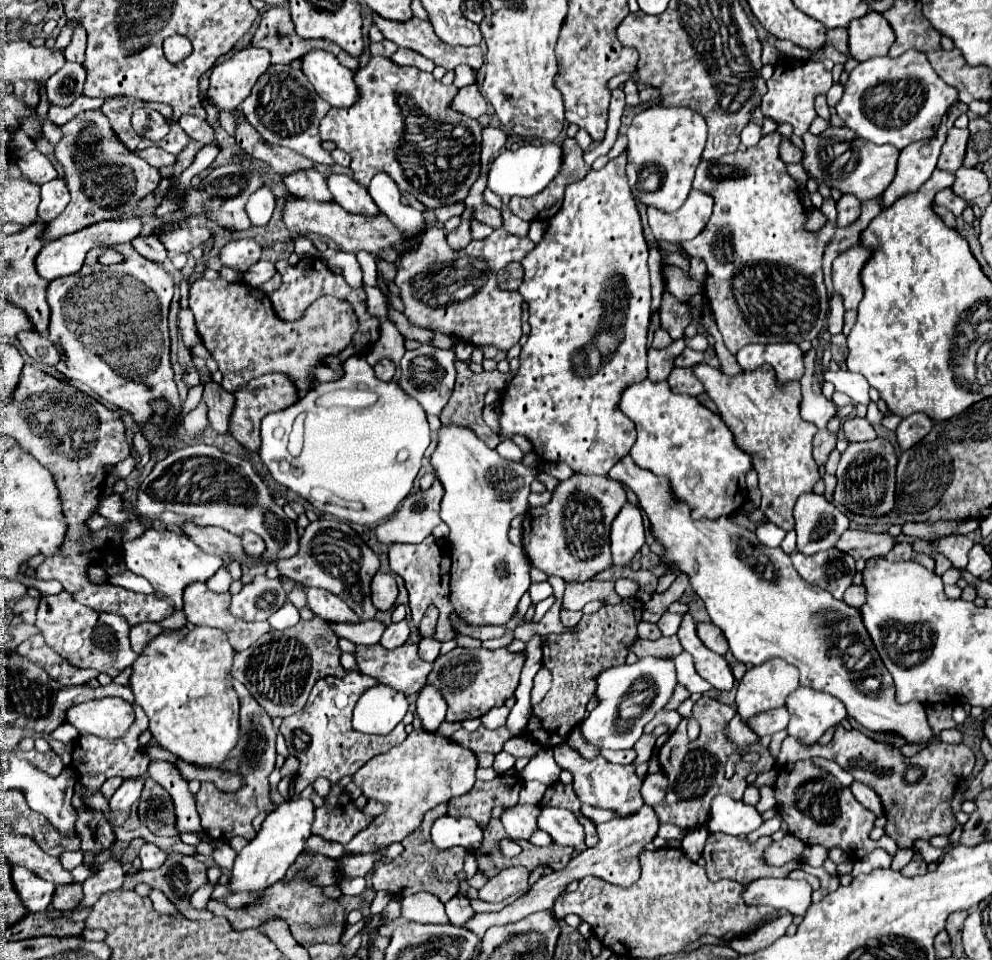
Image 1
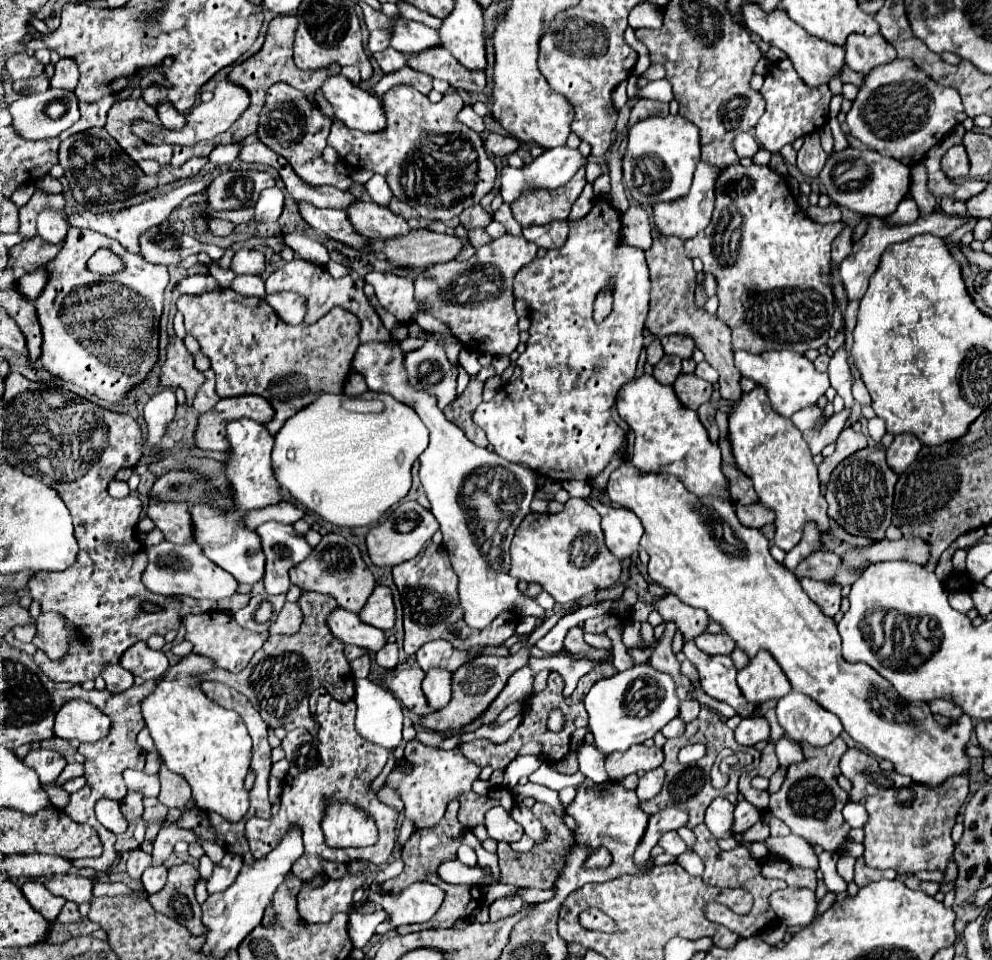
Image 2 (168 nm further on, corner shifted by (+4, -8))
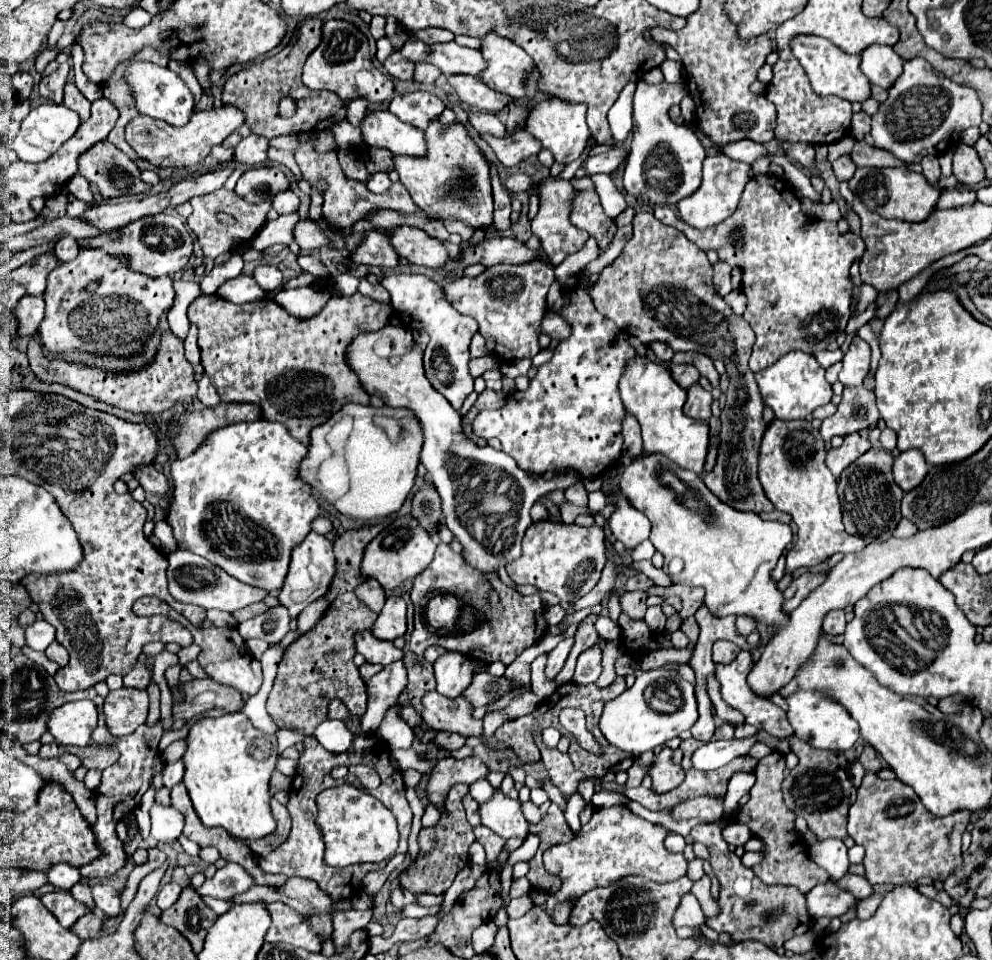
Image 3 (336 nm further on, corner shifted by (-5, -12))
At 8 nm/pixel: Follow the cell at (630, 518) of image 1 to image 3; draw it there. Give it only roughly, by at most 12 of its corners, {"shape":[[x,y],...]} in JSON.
{"shape":[[624,495],[610,529],[630,551],[650,537],[650,521]]}

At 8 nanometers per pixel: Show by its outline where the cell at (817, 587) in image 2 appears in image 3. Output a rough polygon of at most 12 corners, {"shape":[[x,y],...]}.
{"shape":[[842,609],[824,617],[828,635],[844,633],[846,619]]}

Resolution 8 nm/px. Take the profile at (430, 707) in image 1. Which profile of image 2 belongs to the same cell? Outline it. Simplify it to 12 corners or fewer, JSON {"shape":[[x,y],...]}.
{"shape":[[429,669],[423,693],[431,709],[451,699],[451,671]]}

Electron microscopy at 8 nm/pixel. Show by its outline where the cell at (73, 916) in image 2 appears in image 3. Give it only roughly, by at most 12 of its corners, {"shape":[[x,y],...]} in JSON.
{"shape":[[86,913],[70,927],[80,939],[98,935],[102,919]]}

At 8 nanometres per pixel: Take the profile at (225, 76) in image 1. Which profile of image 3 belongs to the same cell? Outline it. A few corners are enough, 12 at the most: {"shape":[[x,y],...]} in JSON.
{"shape":[[234,105],[174,127],[138,115],[126,141],[156,167],[200,163],[244,123]]}

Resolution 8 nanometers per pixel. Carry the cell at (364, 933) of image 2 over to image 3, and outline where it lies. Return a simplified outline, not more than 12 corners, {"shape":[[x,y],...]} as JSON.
{"shape":[[406,905],[400,915],[402,917],[424,917],[434,915],[440,907],[418,907]]}

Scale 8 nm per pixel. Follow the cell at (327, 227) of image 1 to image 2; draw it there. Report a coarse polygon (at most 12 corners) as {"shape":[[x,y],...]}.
{"shape":[[429,229],[391,241],[373,241],[395,265],[415,271],[453,261],[465,243],[475,249],[493,239],[485,229],[467,239]]}

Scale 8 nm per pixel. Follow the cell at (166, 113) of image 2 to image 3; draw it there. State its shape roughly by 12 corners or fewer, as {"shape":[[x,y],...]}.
{"shape":[[132,61],[126,81],[142,115],[184,127],[194,95],[166,67]]}

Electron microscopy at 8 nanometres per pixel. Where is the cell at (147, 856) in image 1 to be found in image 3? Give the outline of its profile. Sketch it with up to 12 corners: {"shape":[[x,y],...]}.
{"shape":[[164,885],[158,893],[160,909],[172,907],[182,887]]}

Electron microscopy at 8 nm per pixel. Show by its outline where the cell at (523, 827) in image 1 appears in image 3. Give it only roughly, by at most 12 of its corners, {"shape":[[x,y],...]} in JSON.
{"shape":[[500,789],[480,805],[482,825],[504,839],[526,839],[520,801]]}

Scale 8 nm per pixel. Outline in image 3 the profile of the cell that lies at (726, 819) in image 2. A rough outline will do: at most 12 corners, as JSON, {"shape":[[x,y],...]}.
{"shape":[[738,771],[728,783],[720,825],[736,819],[742,795],[754,785],[754,775]]}

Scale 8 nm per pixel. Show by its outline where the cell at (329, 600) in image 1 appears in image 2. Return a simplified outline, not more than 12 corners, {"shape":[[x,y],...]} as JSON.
{"shape":[[333,611],[327,625],[339,641],[373,651],[387,643],[359,615]]}

